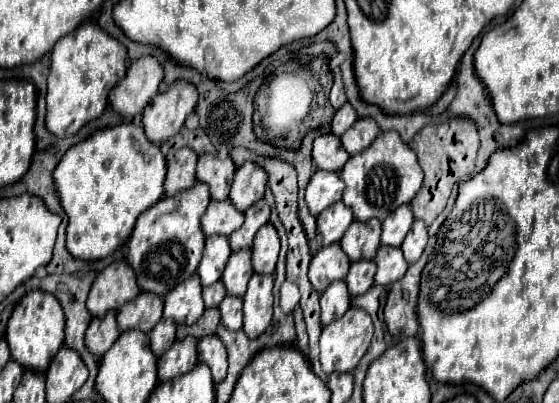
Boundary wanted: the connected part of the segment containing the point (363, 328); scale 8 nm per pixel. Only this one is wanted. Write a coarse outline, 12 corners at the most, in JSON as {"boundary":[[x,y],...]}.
{"boundary":[[350,307],[320,335],[324,373],[354,371],[374,327]]}

